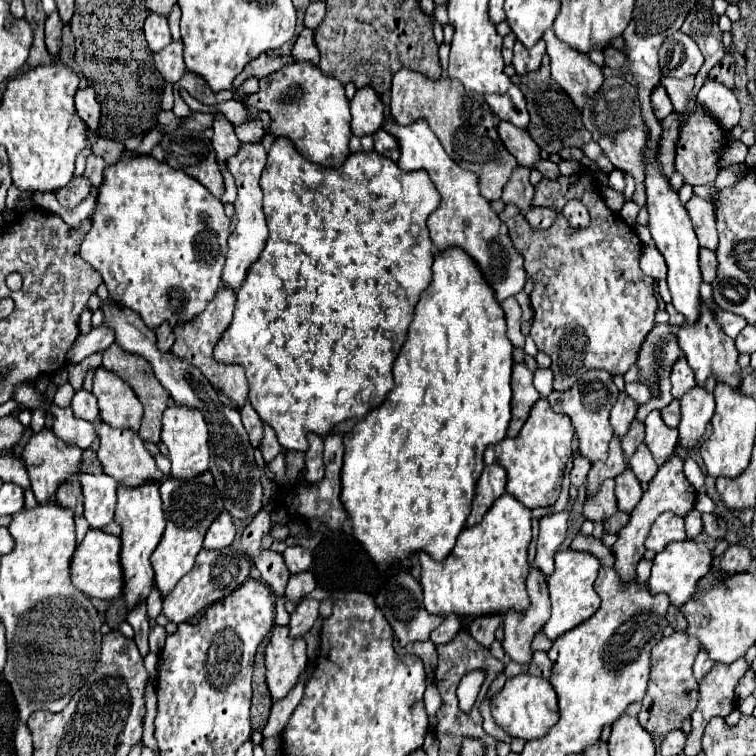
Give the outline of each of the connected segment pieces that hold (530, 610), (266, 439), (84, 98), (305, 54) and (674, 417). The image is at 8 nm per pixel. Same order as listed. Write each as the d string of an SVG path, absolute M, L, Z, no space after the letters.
M538 568L530 570L530 576L526 580L526 590L530 596L530 606L522 612L508 610L504 614L504 634L506 634L504 650L514 662L522 666L528 666L532 660L530 640L534 638L536 632L542 630L542 624L546 624L546 620L550 618L546 576Z
M264 424L262 426L264 428L264 436L262 436L262 444L260 444L260 452L262 452L262 456L264 456L264 460L266 462L270 462L272 458L276 458L280 452L282 452L282 446L278 444L278 438L276 438L276 432L268 426L268 424Z
M84 88L76 92L76 110L80 118L86 122L86 126L90 128L90 132L96 132L100 120L100 104L96 102L92 88Z
M304 28L292 48L292 56L294 60L298 62L312 62L312 64L318 64L318 48L316 48L316 42L314 42L314 30L310 28Z
M672 400L666 408L660 410L662 412L662 420L670 426L670 428L678 428L680 424L680 400Z

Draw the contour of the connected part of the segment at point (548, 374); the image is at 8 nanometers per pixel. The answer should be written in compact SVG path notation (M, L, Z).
M538 368L538 370L534 372L534 388L536 388L542 396L548 396L548 394L552 392L552 370L550 370L550 368L546 368L546 370Z

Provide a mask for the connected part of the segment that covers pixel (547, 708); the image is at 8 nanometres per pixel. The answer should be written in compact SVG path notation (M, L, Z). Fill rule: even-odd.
M526 672L506 680L504 688L492 696L490 710L500 728L504 728L510 736L516 736L522 740L542 738L558 720L558 704L556 704L554 688L550 686L548 680L530 676Z

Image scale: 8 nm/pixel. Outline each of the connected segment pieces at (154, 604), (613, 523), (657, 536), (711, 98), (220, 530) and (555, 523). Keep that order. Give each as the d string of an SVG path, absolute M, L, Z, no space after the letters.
M152 584L150 588L150 596L148 596L148 616L150 618L156 618L160 612L162 612L162 594L160 590L156 588L156 584Z
M616 512L616 514L614 514L614 516L610 516L608 520L604 520L604 532L608 532L608 534L616 534L618 530L622 530L622 528L624 528L624 524L626 524L626 520L629 520L629 518L629 514Z
M664 512L658 516L654 522L650 536L646 540L646 550L660 552L668 542L672 540L686 540L686 530L684 530L684 518L676 516L672 512Z
M708 80L700 88L696 100L708 112L714 112L714 116L718 116L718 120L722 120L722 128L730 130L730 128L734 128L738 124L738 120L740 120L740 104L738 104L734 92L728 86L724 86L722 82Z
M222 512L222 516L218 516L218 520L214 520L214 524L210 526L206 538L204 538L204 548L206 550L222 550L226 546L230 546L236 538L236 528L232 522L232 516L228 512Z
M570 486L570 508L564 508L562 512L546 514L540 518L540 534L536 542L536 560L534 566L538 566L546 576L554 572L554 554L558 552L560 544L566 538L568 530L568 518L572 514L572 504L577 499L577 488Z

